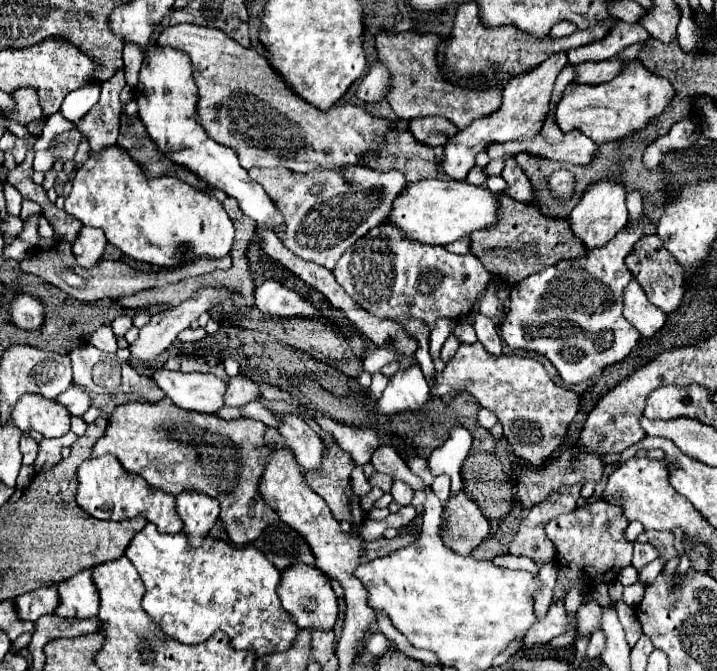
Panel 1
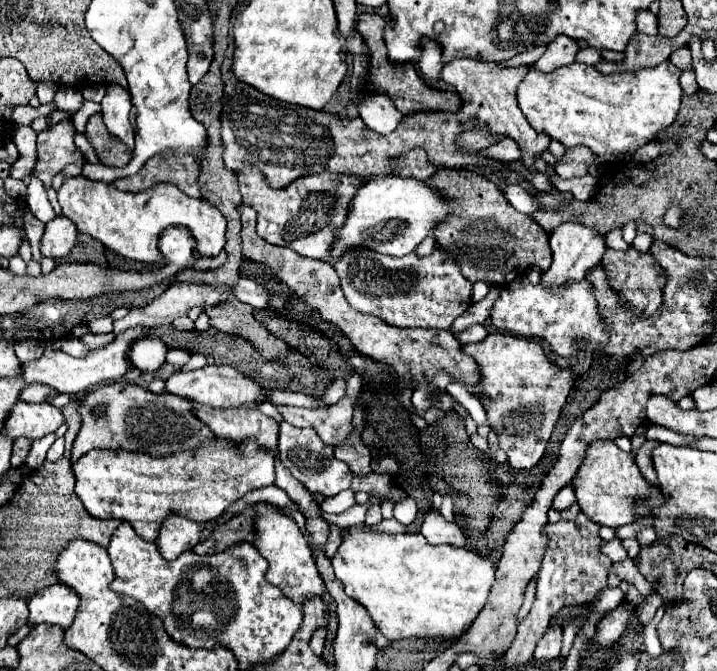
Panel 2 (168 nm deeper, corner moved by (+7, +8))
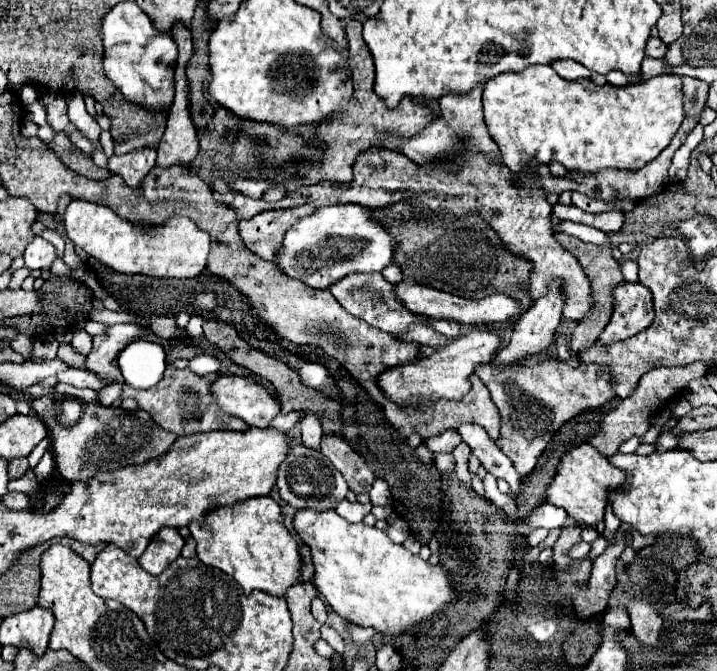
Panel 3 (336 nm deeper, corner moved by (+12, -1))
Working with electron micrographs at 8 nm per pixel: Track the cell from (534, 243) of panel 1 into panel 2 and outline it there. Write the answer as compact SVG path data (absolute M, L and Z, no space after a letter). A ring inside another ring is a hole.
M439 168L429 186L437 186L445 198L453 198L453 214L435 230L435 242L441 250L453 252L461 262L461 274L471 282L485 282L489 286L503 286L505 280L521 276L527 266L547 270L551 266L549 236L527 214L517 212L493 180L471 170Z

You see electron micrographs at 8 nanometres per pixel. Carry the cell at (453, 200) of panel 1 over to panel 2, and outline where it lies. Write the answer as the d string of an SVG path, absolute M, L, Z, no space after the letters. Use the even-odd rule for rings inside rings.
M379 176L367 184L363 184L353 200L349 202L349 214L343 226L335 232L333 250L329 254L329 262L335 264L341 254L349 250L377 250L389 256L405 256L413 252L423 238L431 236L435 226L449 214L451 204L441 198L431 186L417 178L401 178L401 176Z

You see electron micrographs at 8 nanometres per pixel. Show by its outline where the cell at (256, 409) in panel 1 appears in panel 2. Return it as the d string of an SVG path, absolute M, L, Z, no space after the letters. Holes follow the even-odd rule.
M341 398L335 406L309 410L309 408L295 408L295 406L277 406L285 422L297 428L313 428L319 438L337 448L341 446L351 430L353 430L353 404L355 398Z

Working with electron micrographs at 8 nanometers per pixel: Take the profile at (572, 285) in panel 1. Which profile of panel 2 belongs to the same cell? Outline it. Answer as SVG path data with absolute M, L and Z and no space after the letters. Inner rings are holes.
M517 278L501 288L499 298L491 308L491 322L511 334L545 338L551 344L551 350L561 358L585 350L593 352L609 340L609 330L597 312L593 286L587 280L545 290L543 284L533 286L527 278Z

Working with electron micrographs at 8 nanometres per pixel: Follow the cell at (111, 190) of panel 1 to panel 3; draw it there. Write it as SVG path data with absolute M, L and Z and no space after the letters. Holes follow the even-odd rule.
M72 199L64 211L68 237L90 257L120 273L142 273L150 277L196 277L204 271L210 253L210 235L188 217L170 217L160 227L140 227L116 215L110 207Z

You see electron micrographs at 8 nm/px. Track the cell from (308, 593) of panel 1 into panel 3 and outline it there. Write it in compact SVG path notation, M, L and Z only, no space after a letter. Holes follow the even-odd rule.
M252 497L232 507L218 507L208 513L204 523L192 523L188 529L198 543L198 559L234 577L246 593L260 589L284 597L300 581L302 559L298 545L294 535L284 527L280 507L272 497Z

